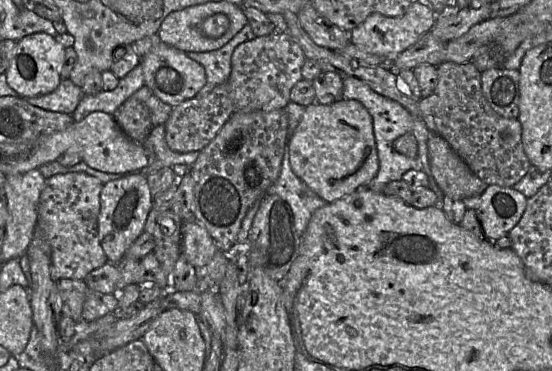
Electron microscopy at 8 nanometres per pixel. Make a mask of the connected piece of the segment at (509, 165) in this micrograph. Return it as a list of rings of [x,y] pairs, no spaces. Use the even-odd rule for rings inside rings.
[[[445,61],[437,66],[437,74],[438,83],[433,93],[419,100],[420,117],[427,128],[443,137],[488,186],[512,187],[525,176],[531,165],[522,143],[521,123],[517,118],[505,118],[492,109],[482,92],[481,72],[472,62],[457,64]]]

